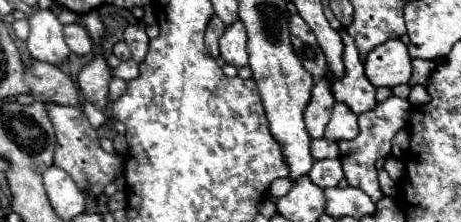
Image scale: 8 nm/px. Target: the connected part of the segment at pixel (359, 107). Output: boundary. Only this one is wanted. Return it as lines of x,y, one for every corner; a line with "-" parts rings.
340,28
338,34
342,36
344,44
344,76
336,80
336,102
346,104
354,114
368,112
376,106
376,88
366,80
354,38
346,28

